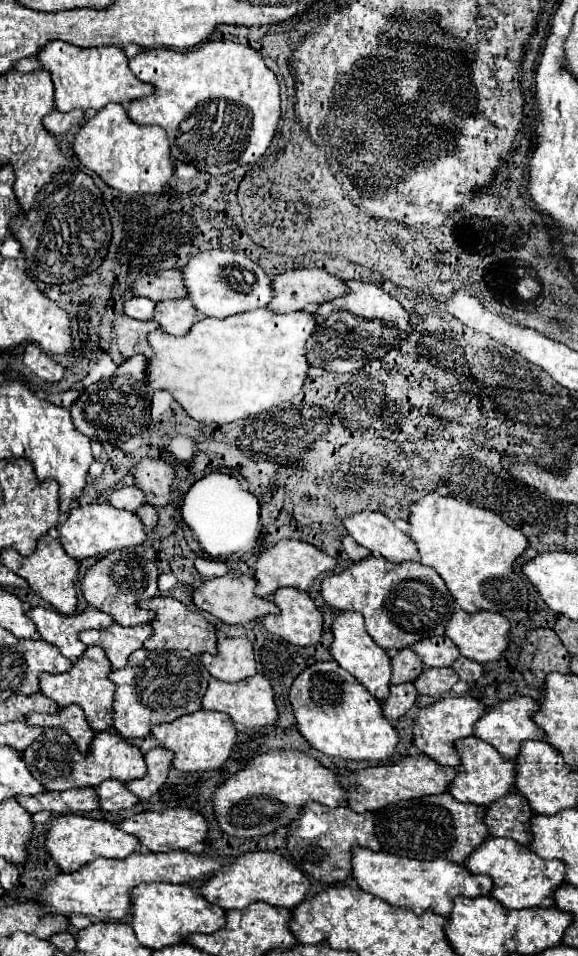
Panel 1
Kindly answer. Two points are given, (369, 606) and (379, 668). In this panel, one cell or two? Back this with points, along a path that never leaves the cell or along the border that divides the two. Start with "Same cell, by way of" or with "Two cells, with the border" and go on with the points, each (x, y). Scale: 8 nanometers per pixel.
Two cells, with the border (340, 612), (354, 611), (362, 613), (367, 633), (369, 633), (379, 647), (387, 651)

